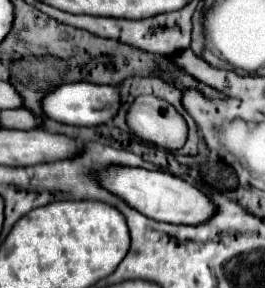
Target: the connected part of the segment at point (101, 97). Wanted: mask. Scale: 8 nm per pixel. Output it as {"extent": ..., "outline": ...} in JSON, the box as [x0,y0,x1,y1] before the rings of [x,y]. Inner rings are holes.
{"extent":[41,82,119,126],"outline":[[[73,82],[73,84],[63,84],[57,90],[53,90],[51,94],[47,94],[41,102],[41,110],[47,118],[61,122],[61,124],[97,126],[115,116],[115,112],[119,110],[119,98],[115,96],[115,86],[101,86],[101,84],[87,84],[87,82],[75,84]]]}

